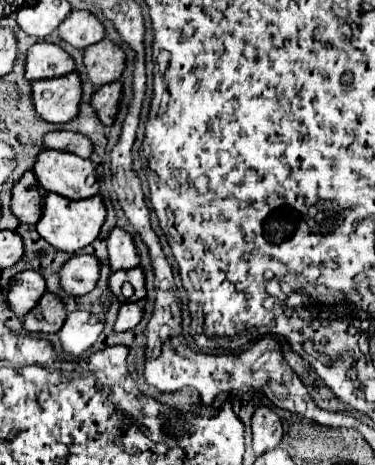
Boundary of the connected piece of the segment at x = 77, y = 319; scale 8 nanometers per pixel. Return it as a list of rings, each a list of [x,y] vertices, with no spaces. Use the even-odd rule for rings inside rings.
[[[88,311],[68,313],[64,327],[58,331],[64,351],[72,355],[82,355],[86,349],[90,349],[98,341],[104,325],[106,325],[104,319]]]

